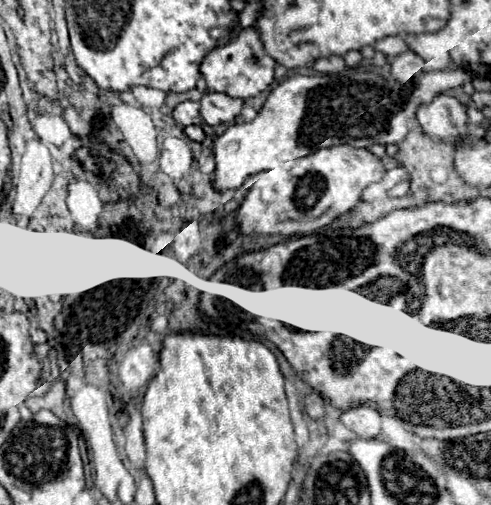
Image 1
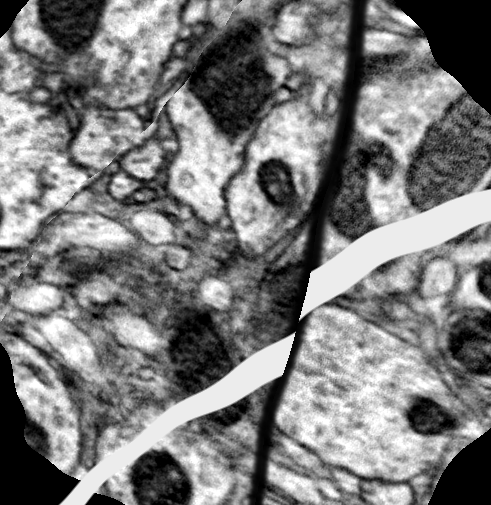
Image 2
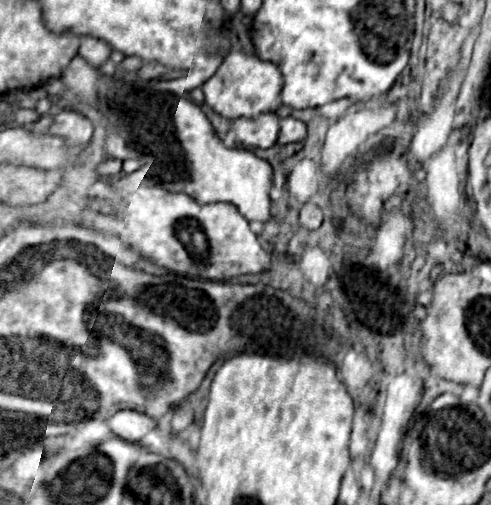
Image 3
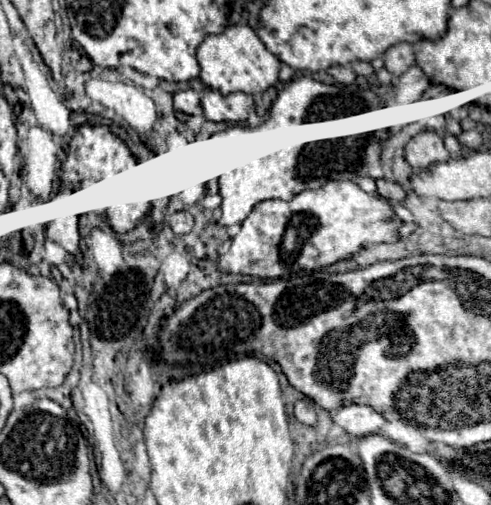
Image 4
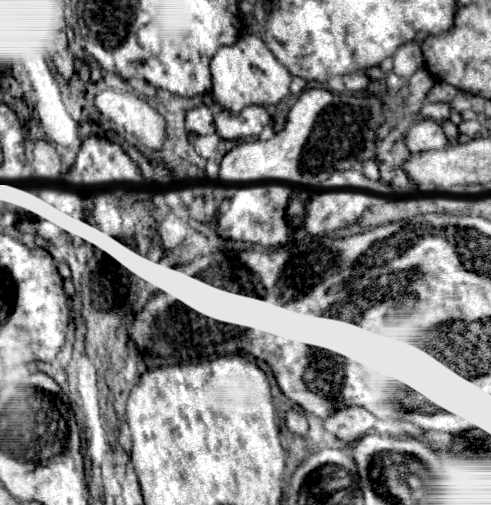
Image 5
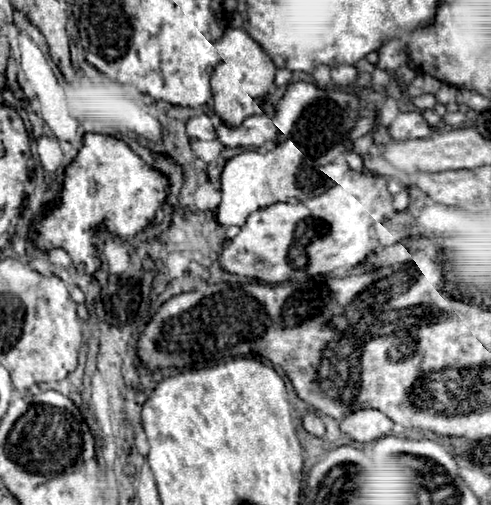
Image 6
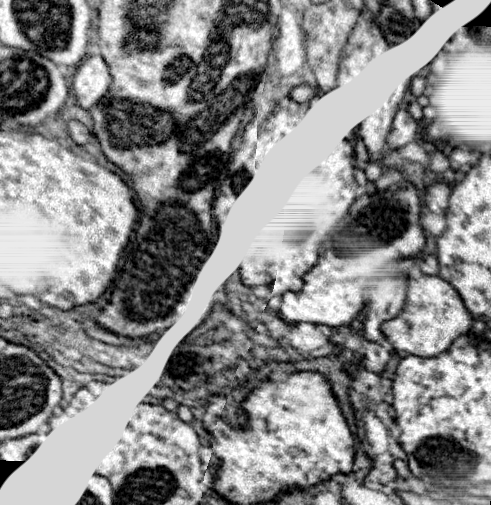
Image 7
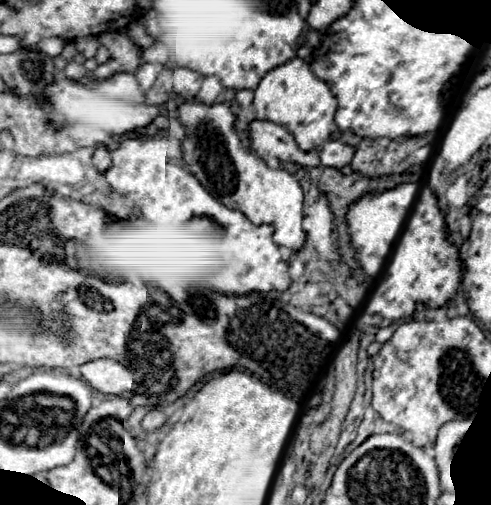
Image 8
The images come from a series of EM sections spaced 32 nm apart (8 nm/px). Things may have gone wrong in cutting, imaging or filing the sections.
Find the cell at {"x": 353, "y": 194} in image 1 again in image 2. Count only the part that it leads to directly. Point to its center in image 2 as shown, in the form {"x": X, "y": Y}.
{"x": 270, "y": 197}

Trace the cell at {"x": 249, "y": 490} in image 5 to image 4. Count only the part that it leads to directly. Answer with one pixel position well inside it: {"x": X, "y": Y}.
{"x": 223, "y": 459}

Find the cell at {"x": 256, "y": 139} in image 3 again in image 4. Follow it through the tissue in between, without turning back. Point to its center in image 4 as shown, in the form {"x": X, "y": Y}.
{"x": 233, "y": 107}

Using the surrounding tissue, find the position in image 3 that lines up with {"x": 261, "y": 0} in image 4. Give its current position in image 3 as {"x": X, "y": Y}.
{"x": 220, "y": 24}

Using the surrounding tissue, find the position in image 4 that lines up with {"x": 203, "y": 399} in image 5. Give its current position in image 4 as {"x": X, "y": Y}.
{"x": 220, "y": 410}

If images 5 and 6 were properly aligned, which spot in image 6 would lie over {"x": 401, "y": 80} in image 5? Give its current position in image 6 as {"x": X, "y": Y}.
{"x": 385, "y": 73}

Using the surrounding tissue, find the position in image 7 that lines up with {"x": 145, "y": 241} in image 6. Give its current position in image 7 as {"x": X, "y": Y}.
{"x": 250, "y": 384}

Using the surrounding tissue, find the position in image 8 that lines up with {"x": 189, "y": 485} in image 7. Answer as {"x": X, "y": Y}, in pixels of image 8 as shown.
{"x": 456, "y": 333}

